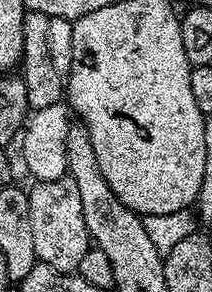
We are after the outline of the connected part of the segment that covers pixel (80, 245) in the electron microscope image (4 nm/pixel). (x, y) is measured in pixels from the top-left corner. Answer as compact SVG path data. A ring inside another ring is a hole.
M64 177L59 180L36 182L34 186L35 188L27 191L27 197L36 260L44 263L46 267L52 267L55 271L78 272L81 257L85 257L87 248L92 246L92 241L91 234L85 229L85 213L81 210L81 196L77 184L69 177Z

